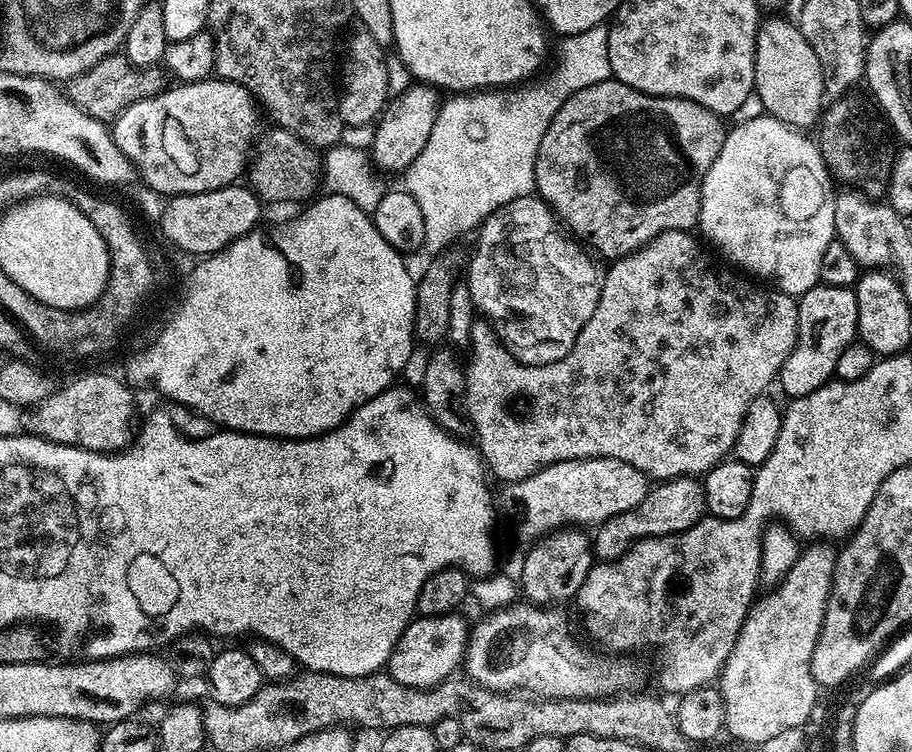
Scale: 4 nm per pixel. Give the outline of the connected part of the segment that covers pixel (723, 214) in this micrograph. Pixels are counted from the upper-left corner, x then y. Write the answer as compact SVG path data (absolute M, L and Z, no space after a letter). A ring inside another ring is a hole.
M757 114L729 127L722 150L718 158L714 158L700 187L698 225L699 231L704 231L703 239L708 239L729 260L729 265L737 264L732 266L745 268L740 270L749 277L759 278L797 298L820 283L822 254L826 254L836 240L834 206L837 193L832 192L834 181L828 174L817 141L807 140L804 136L807 135L803 131L778 122L767 114Z

